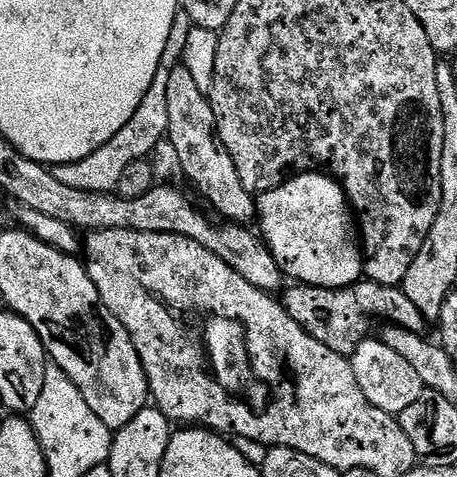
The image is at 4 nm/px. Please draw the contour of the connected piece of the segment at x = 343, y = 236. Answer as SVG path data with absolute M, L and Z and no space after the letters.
M301 172L257 198L257 230L292 283L346 290L364 277L361 235L347 194L323 172Z

